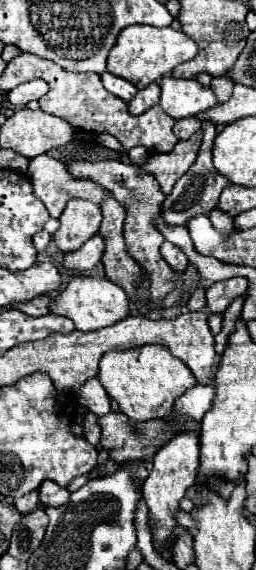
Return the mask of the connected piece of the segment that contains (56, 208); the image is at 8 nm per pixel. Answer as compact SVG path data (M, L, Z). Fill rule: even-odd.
M36 156L34 160L30 160L30 166L28 166L28 178L32 180L32 186L34 186L34 194L46 204L50 216L54 218L60 218L64 206L68 200L72 198L86 198L86 200L92 200L96 204L102 202L104 198L104 188L100 188L98 184L90 182L90 180L74 180L68 172L66 172L66 166L64 162L56 160L56 158L50 158L50 156Z

